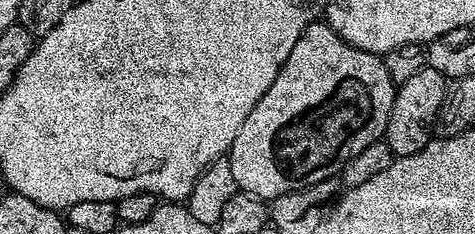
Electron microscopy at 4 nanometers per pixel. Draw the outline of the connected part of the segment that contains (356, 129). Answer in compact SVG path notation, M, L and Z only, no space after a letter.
M324 20L308 24L276 80L272 80L272 88L260 96L260 104L248 112L240 132L236 132L236 140L232 140L228 159L239 191L269 200L335 177L352 156L364 152L368 144L385 135L395 89L396 84L379 55L348 44Z

